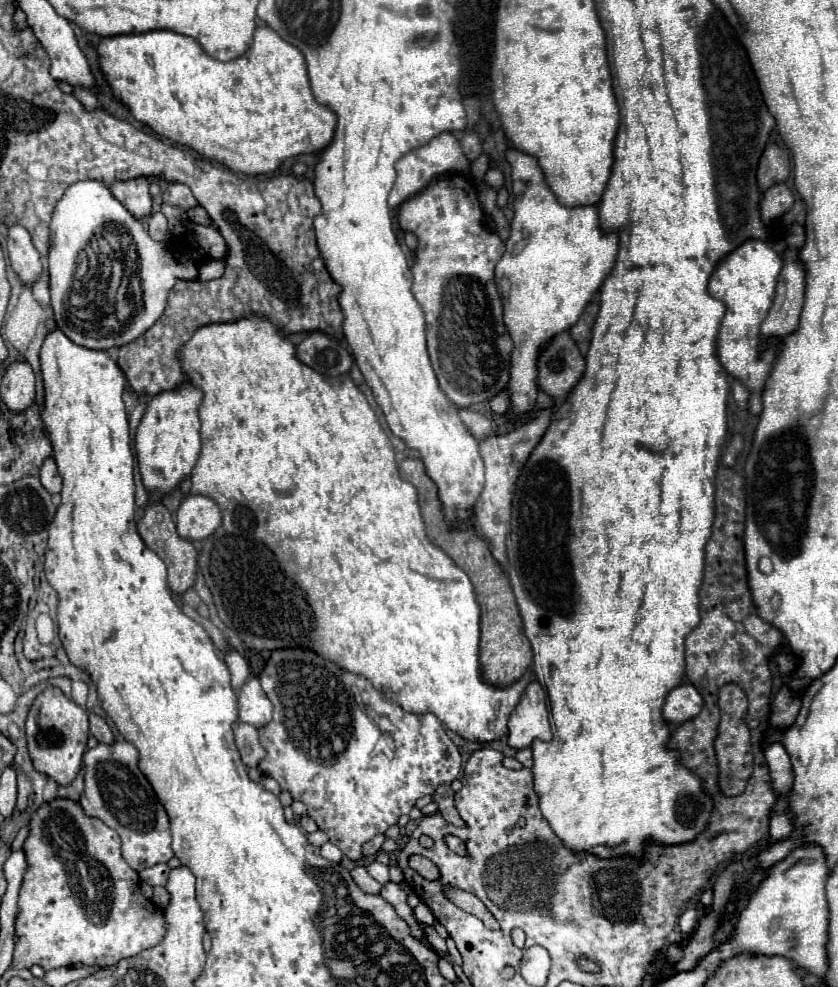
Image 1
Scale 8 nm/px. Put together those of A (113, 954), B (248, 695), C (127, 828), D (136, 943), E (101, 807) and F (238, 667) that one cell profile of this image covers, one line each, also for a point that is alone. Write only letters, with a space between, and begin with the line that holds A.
A D
B
C E
F

